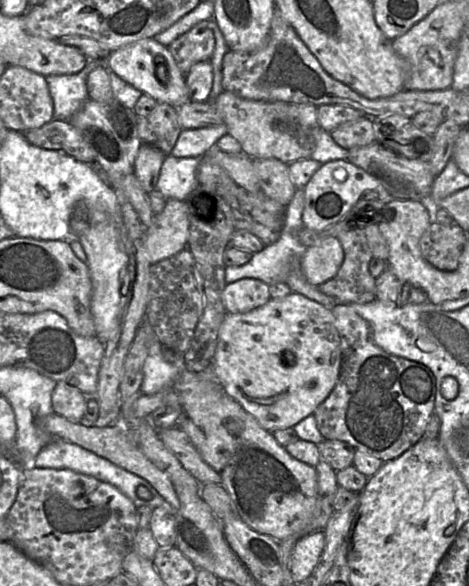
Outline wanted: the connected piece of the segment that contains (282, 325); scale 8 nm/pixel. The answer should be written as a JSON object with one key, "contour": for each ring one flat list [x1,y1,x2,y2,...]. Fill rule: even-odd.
{"contour":[[291,292,281,299,270,299,266,304,248,313,226,314,218,333,218,342,212,359,215,375,226,394,235,399,244,410,255,418,258,424,269,432,294,427,303,419,313,415,316,409,334,389,341,368,341,341,330,309,304,295]]}

